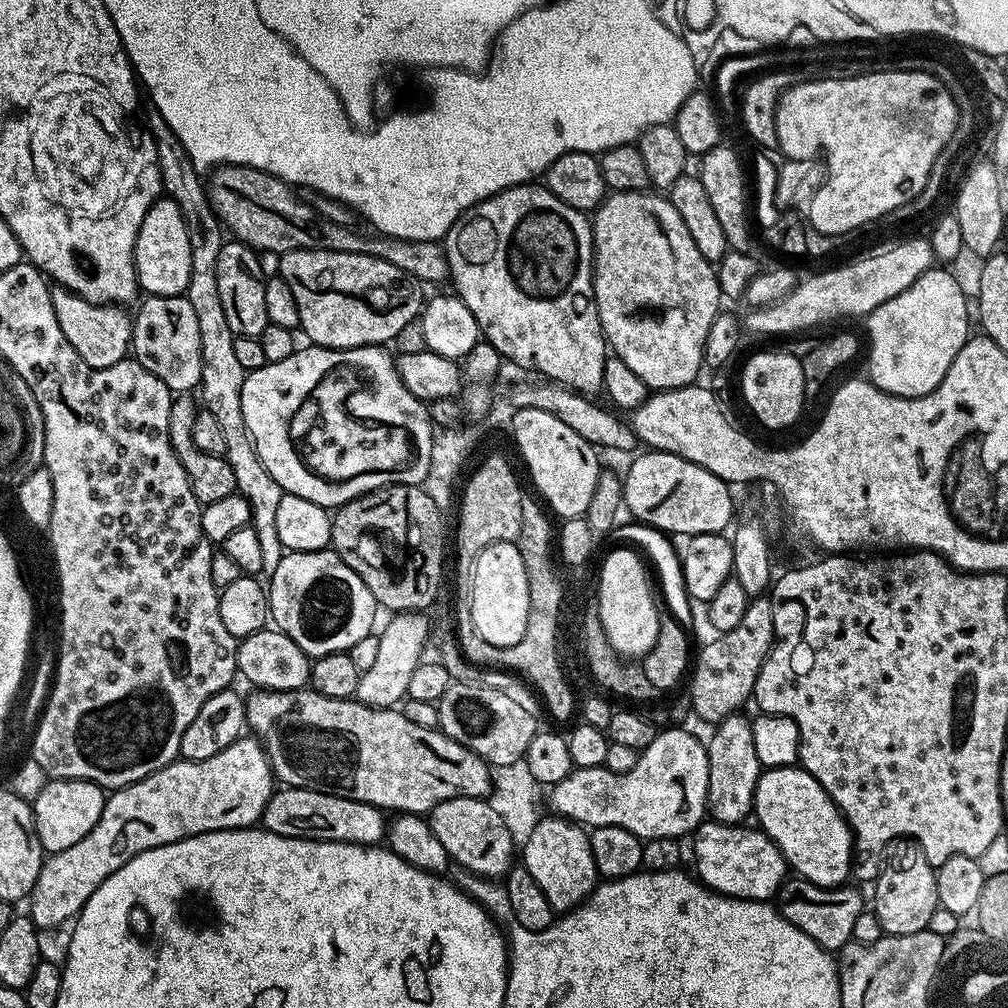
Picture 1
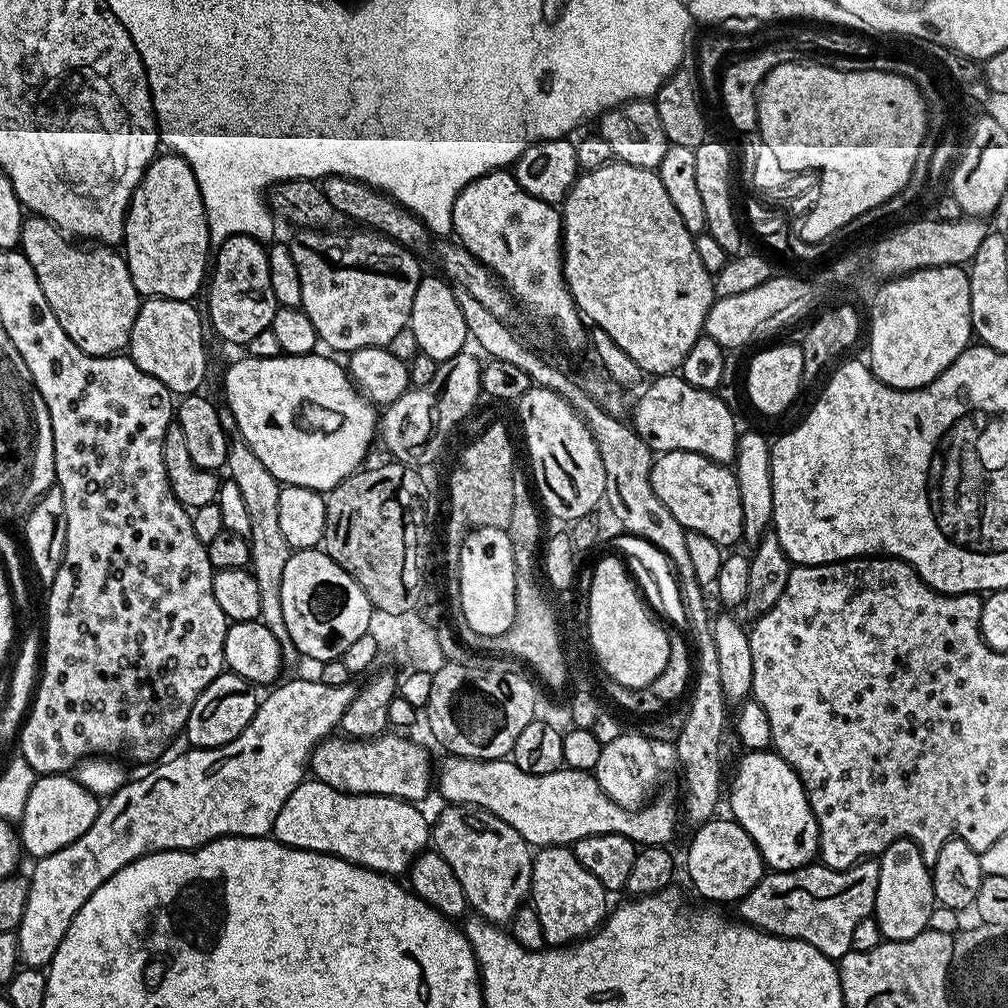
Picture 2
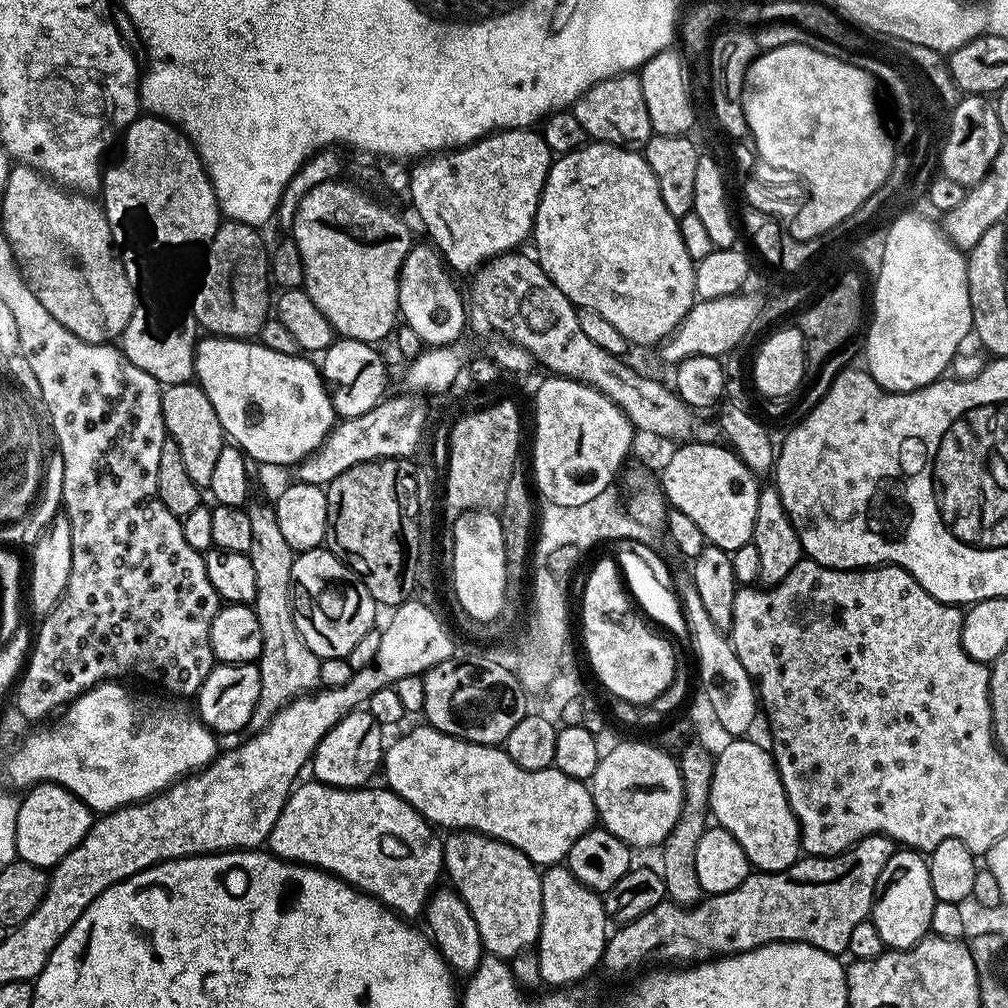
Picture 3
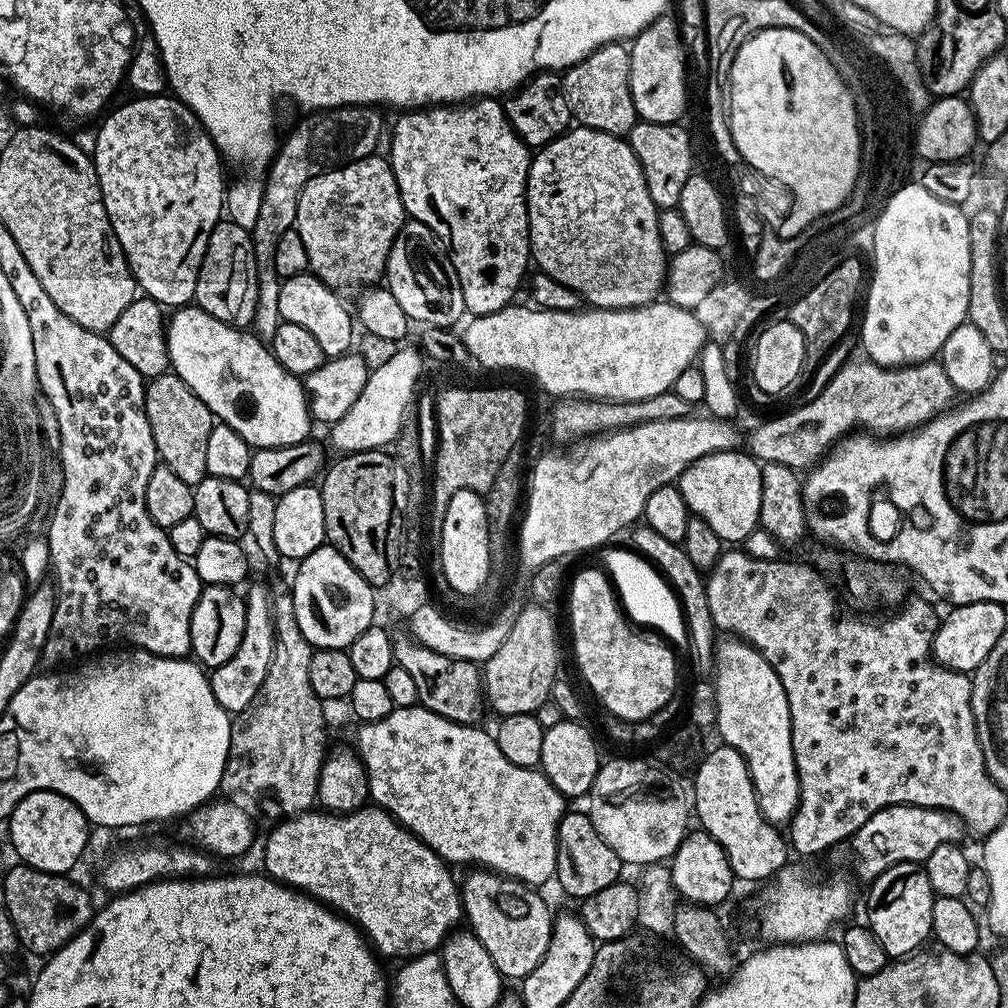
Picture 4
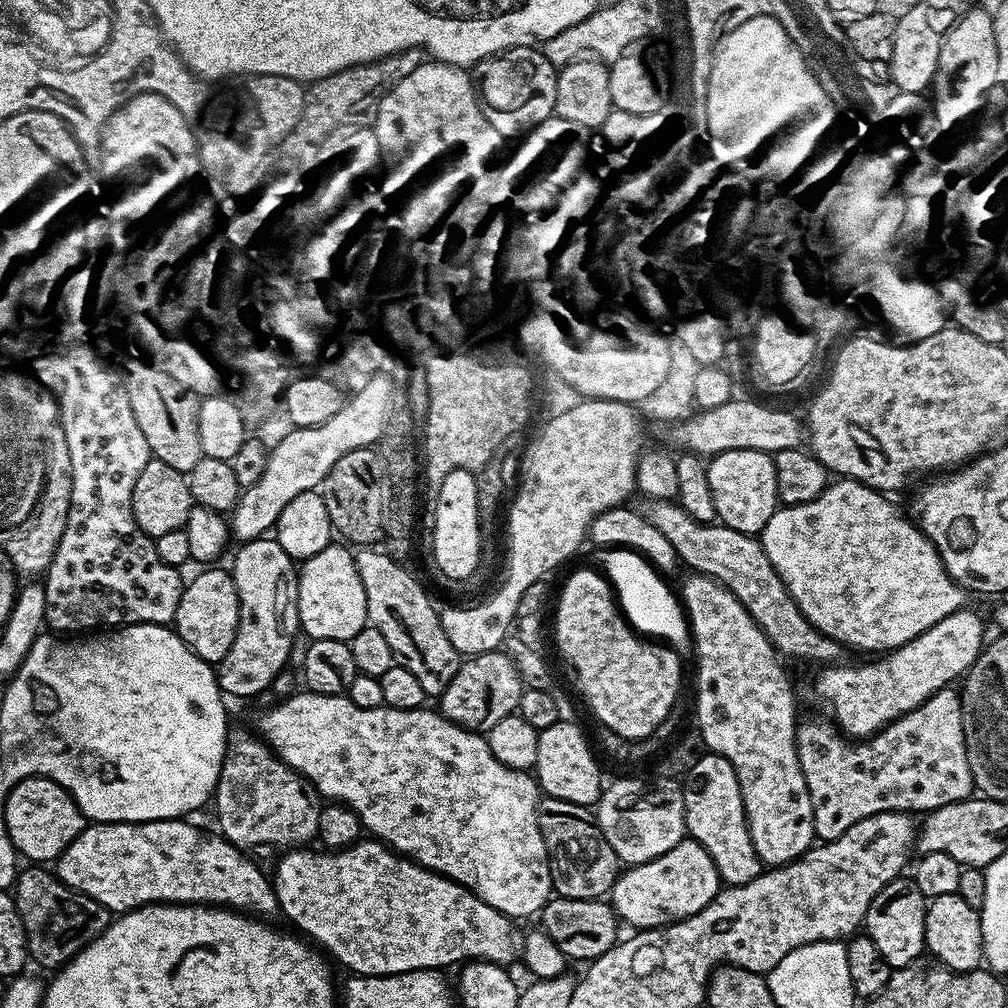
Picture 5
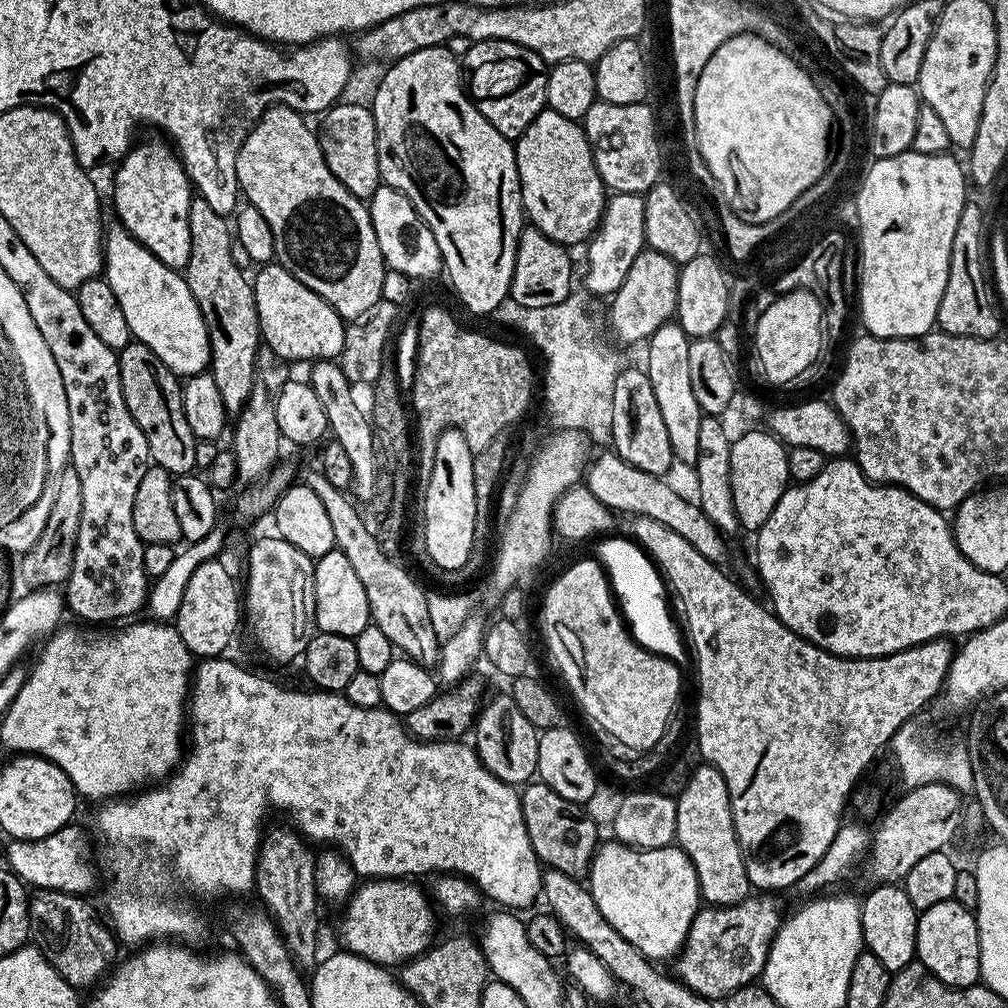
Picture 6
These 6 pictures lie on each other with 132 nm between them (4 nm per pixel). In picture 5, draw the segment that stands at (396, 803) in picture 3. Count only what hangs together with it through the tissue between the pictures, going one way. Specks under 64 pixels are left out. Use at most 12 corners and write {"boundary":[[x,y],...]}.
{"boundary":[[375,838],[293,848],[280,912],[358,976],[521,955],[515,923]]}

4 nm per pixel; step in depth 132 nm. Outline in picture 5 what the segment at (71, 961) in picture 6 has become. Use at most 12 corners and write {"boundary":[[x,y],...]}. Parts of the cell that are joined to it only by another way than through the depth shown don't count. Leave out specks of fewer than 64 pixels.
{"boundary":[[44,866],[16,877],[28,954],[59,970],[113,913]]}

